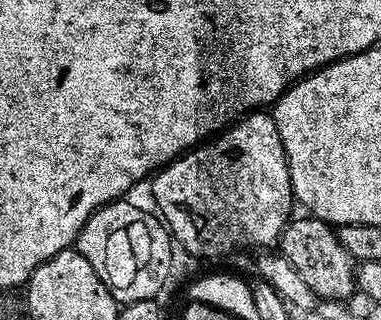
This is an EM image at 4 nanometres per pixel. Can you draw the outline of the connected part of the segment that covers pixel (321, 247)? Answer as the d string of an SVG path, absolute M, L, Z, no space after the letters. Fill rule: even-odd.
M304 214L301 220L289 220L278 241L278 252L286 258L286 262L290 262L290 266L294 266L294 270L298 270L306 286L310 286L320 300L347 301L348 295L357 291L357 261L346 254L346 246L342 246L337 229L317 216Z

